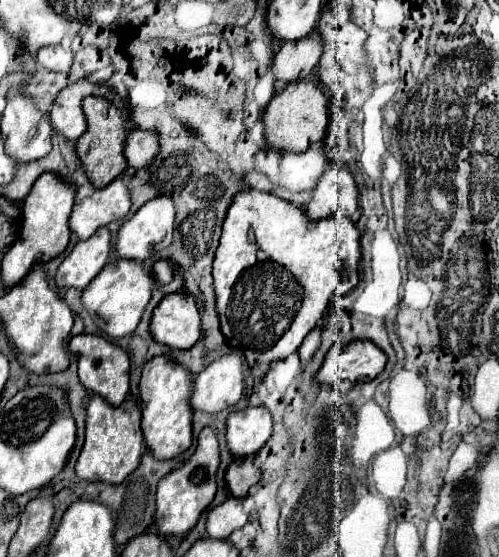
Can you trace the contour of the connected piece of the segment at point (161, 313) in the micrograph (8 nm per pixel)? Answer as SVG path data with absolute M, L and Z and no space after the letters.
M186 291L166 295L152 313L150 335L172 349L190 349L200 337L200 311Z

